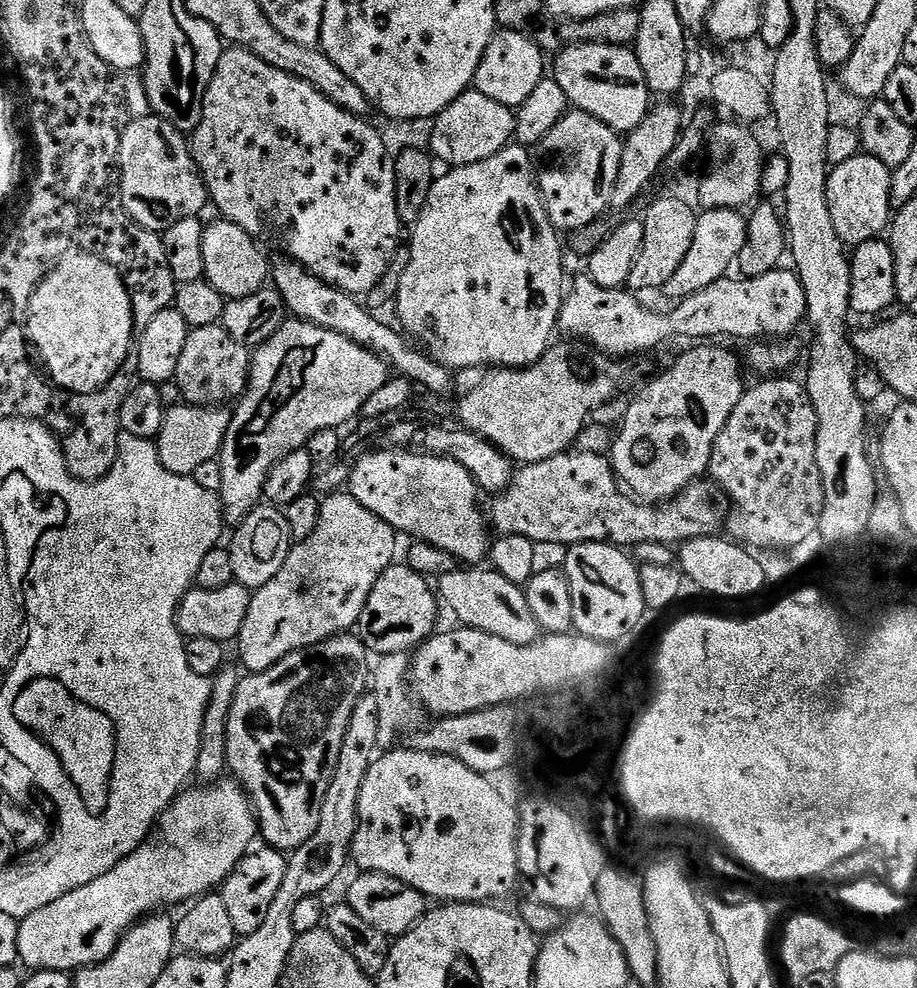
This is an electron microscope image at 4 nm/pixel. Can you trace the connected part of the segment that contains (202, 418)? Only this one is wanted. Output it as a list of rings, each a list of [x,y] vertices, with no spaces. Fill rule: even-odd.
[[[179,402],[167,409],[162,422],[162,430],[154,441],[158,450],[158,458],[162,458],[162,466],[170,470],[170,474],[190,476],[192,471],[202,462],[217,459],[220,447],[224,445],[226,430],[232,421],[232,412],[224,406],[197,406],[187,402]]]

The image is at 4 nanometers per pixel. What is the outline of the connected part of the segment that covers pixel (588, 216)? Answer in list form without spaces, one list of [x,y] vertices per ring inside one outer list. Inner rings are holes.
[[[569,110],[558,122],[558,126],[554,126],[554,130],[550,130],[550,134],[546,134],[546,138],[542,138],[542,142],[535,145],[534,152],[538,157],[536,183],[540,186],[540,196],[544,200],[544,208],[548,212],[550,222],[561,233],[571,234],[595,224],[604,211],[609,211],[614,182],[618,182],[618,170],[622,166],[624,140],[621,133],[590,114]]]

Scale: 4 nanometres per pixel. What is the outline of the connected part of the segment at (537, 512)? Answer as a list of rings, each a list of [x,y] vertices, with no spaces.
[[[569,450],[554,458],[546,458],[542,462],[517,467],[506,490],[495,493],[491,500],[490,524],[495,531],[497,528],[500,536],[525,536],[535,544],[554,543],[557,546],[574,544],[635,546],[644,542],[676,546],[699,536],[717,535],[727,525],[730,511],[723,488],[711,478],[690,482],[675,498],[657,503],[655,506],[641,502],[622,490],[607,455],[599,456],[593,452],[579,450]]]

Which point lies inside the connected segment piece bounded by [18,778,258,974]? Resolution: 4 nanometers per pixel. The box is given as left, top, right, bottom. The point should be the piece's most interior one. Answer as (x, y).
(205, 832)

